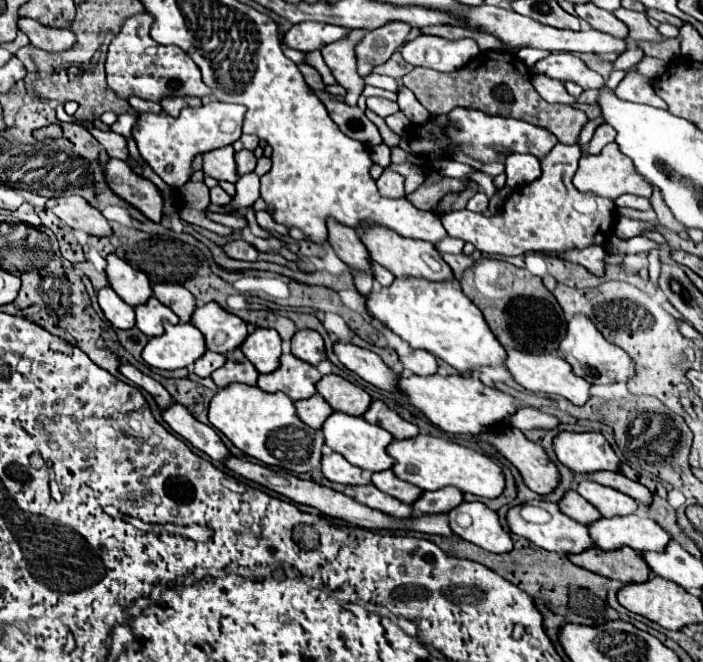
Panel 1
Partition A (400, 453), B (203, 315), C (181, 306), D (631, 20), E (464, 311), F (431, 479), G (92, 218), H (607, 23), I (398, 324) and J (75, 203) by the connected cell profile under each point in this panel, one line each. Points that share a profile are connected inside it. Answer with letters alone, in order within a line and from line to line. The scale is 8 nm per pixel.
A F
B
C
D
E I
G J
H

